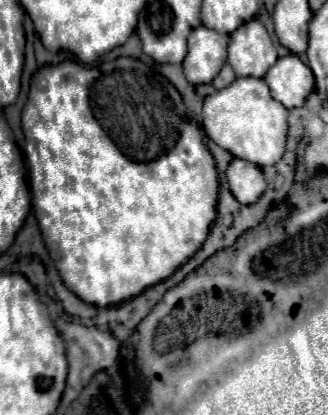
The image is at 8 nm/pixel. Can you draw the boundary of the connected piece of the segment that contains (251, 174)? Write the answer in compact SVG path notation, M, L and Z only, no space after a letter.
M234 159L228 165L226 177L228 177L232 195L244 205L256 203L260 199L260 195L266 191L266 181L264 181L260 167L252 165L244 159Z

